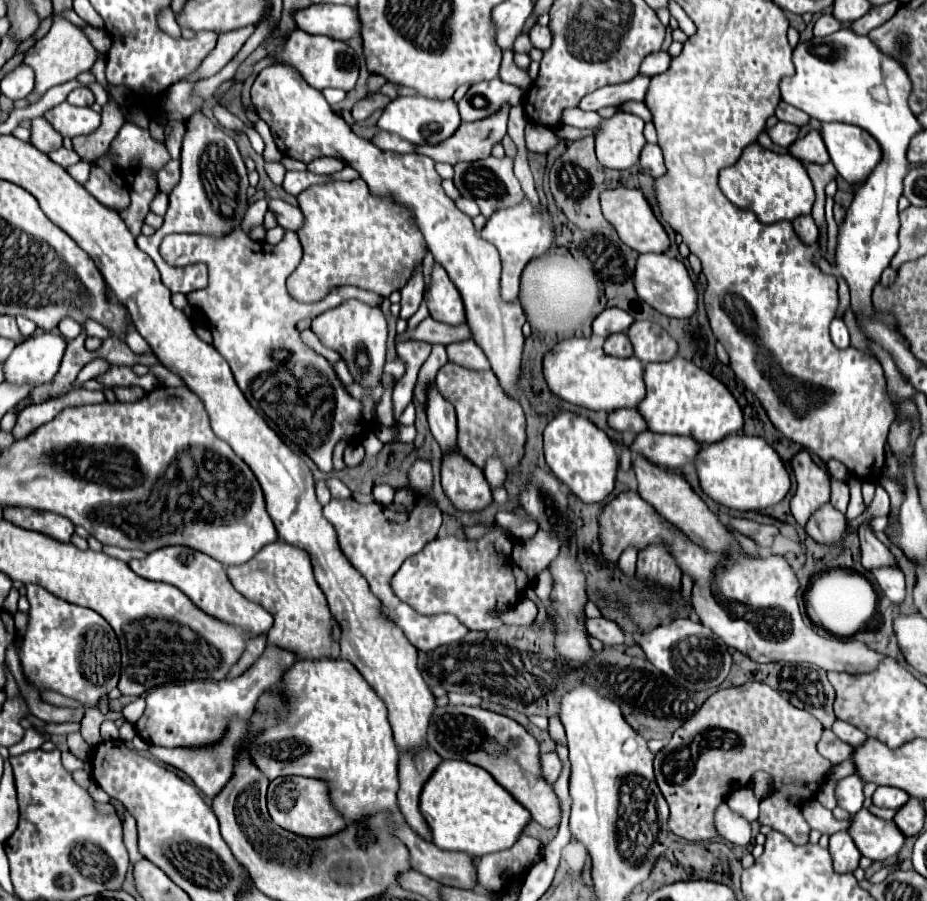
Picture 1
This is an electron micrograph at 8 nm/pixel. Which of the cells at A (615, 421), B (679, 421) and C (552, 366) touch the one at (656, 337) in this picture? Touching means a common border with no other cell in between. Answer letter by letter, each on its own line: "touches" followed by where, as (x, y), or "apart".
A: apart
B: touches (663, 361)
C: touches (639, 359)

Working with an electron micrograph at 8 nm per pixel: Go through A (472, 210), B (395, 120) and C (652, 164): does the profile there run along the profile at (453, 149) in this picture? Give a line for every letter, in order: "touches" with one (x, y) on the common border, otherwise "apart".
A: apart
B: touches (441, 141)
C: apart

